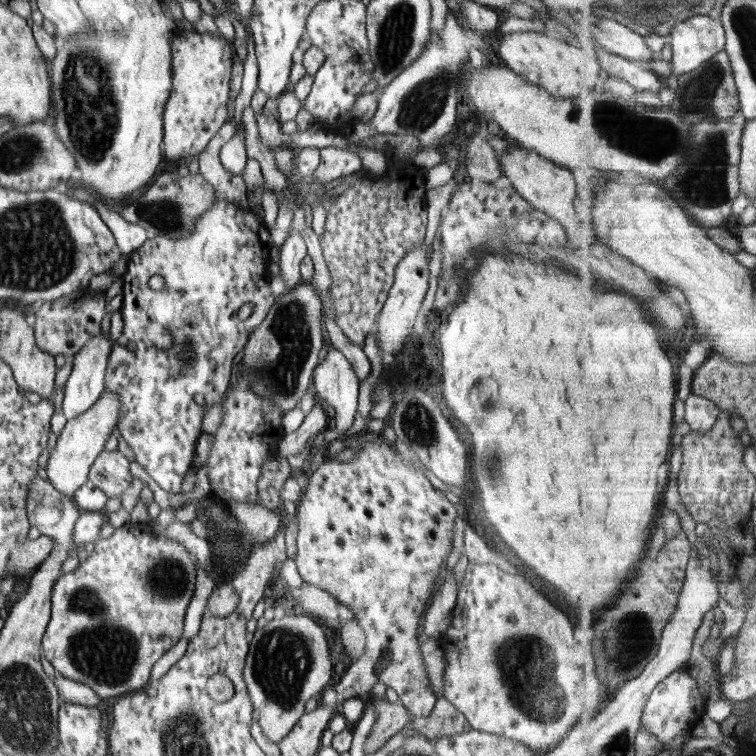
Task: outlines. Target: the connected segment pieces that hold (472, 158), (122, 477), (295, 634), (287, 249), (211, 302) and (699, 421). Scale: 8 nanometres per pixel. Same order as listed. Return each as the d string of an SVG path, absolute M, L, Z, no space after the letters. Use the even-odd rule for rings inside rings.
M481 134L468 139L465 164L470 178L487 183L498 180L503 174L496 153L487 139Z
M119 451L100 454L90 468L88 480L102 489L107 497L121 498L133 480L129 472L130 464Z
M303 612L288 614L279 620L267 621L266 625L256 629L249 639L248 655L242 668L242 679L252 701L253 710L257 711L258 724L264 736L278 743L281 738L290 733L290 729L304 715L306 702L312 696L323 692L330 681L333 665L328 639L321 626L314 621L313 616L308 617Z
M292 229L288 238L281 244L280 261L278 261L280 276L286 282L286 291L304 280L301 277L300 263L306 255L304 239L297 230Z
M222 194L219 196L217 204L214 207L210 207L210 210L206 210L206 212L194 222L194 229L188 236L176 239L175 241L165 239L151 240L149 238L139 248L138 252L130 257L128 266L126 266L126 272L121 275L123 301L120 312L122 314L124 327L122 335L114 341L113 349L110 351L110 357L108 357L105 392L114 392L114 394L118 394L121 406L117 428L120 431L122 440L132 449L134 458L136 458L135 462L160 486L160 488L168 492L178 493L178 491L181 490L183 477L193 465L195 443L202 434L201 422L205 406L209 406L211 412L216 412L220 408L220 404L223 402L230 384L230 374L232 372L232 366L234 366L234 364L232 364L234 356L246 346L250 330L254 330L254 327L257 327L258 324L266 318L268 311L276 302L277 297L272 296L272 292L270 292L270 272L268 269L268 265L272 262L270 250L273 246L274 244L272 244L272 240L270 240L268 227L266 227L262 219L258 218L258 214L254 214L250 208L238 209L238 207L228 203ZM156 274L160 274L160 276L164 277L164 287L158 291L151 289L149 285L150 277ZM245 302L251 302L253 304L253 311L248 318L240 319L238 318L238 312ZM154 321L158 322L158 324L162 324L162 326L170 332L170 336L172 336L172 340L174 340L174 345L172 345L170 349L162 350L158 349L158 347L154 347L151 340L146 336L146 326ZM128 344L134 344L136 350L130 350Z
M695 392L690 394L686 403L686 421L691 425L692 430L698 430L699 433L706 434L713 430L724 414L718 403Z

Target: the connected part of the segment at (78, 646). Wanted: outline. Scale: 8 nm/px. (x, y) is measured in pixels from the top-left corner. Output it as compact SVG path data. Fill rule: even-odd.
M128 521L123 527L115 529L112 536L95 542L95 545L94 550L82 562L80 561L76 570L63 573L56 579L56 583L52 587L52 614L48 625L46 625L46 633L42 637L42 650L44 650L44 656L48 662L51 662L57 674L74 682L90 686L92 690L96 690L99 698L103 699L147 687L150 672L156 661L182 637L186 609L196 588L196 563L194 563L194 558L187 552L187 549L176 540L168 539L165 536L159 537L146 525L134 525L131 521Z

